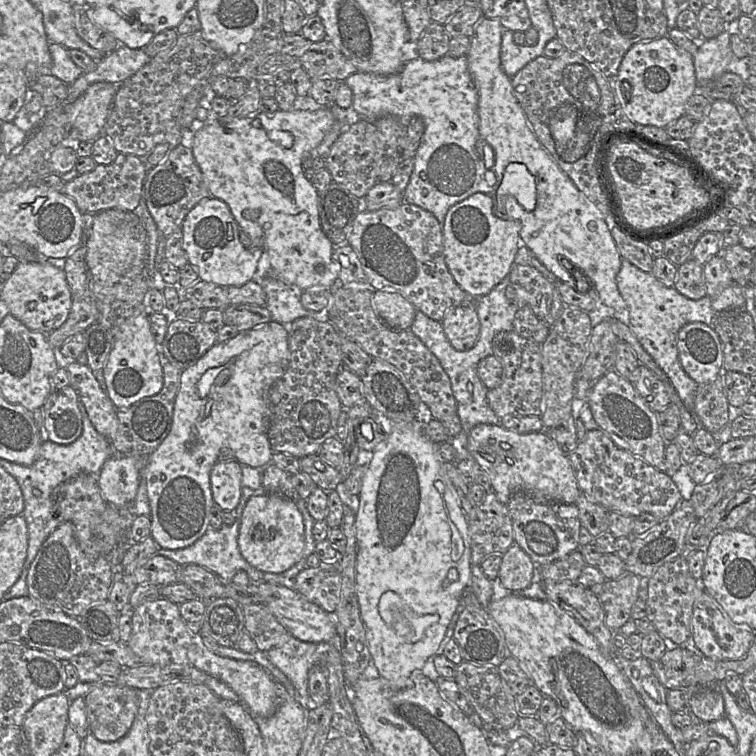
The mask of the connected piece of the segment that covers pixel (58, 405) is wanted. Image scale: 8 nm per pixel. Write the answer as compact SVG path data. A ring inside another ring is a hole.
M70 385L49 394L43 405L43 441L68 445L80 436L82 415L79 402L76 391Z

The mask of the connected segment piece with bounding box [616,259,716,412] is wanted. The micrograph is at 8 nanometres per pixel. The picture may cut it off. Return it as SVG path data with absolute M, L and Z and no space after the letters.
M623 259L616 276L616 284L629 311L630 330L643 349L665 373L685 408L694 412L698 384L681 367L677 349L677 334L688 323L701 322L711 326L716 314L711 306L712 299L708 295L699 300L688 299L674 287L664 286L652 273L643 272Z

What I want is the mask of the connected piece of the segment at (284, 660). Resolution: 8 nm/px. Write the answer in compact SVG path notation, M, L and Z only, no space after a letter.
M290 635L286 643L266 651L269 661L291 681L295 688L295 698L307 710L311 709L308 672L321 661L320 653L326 653L328 645L326 642L302 642Z

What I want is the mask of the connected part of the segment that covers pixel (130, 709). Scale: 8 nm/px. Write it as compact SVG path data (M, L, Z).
M96 683L84 697L89 733L103 742L114 742L129 731L138 710L138 689L115 683Z

